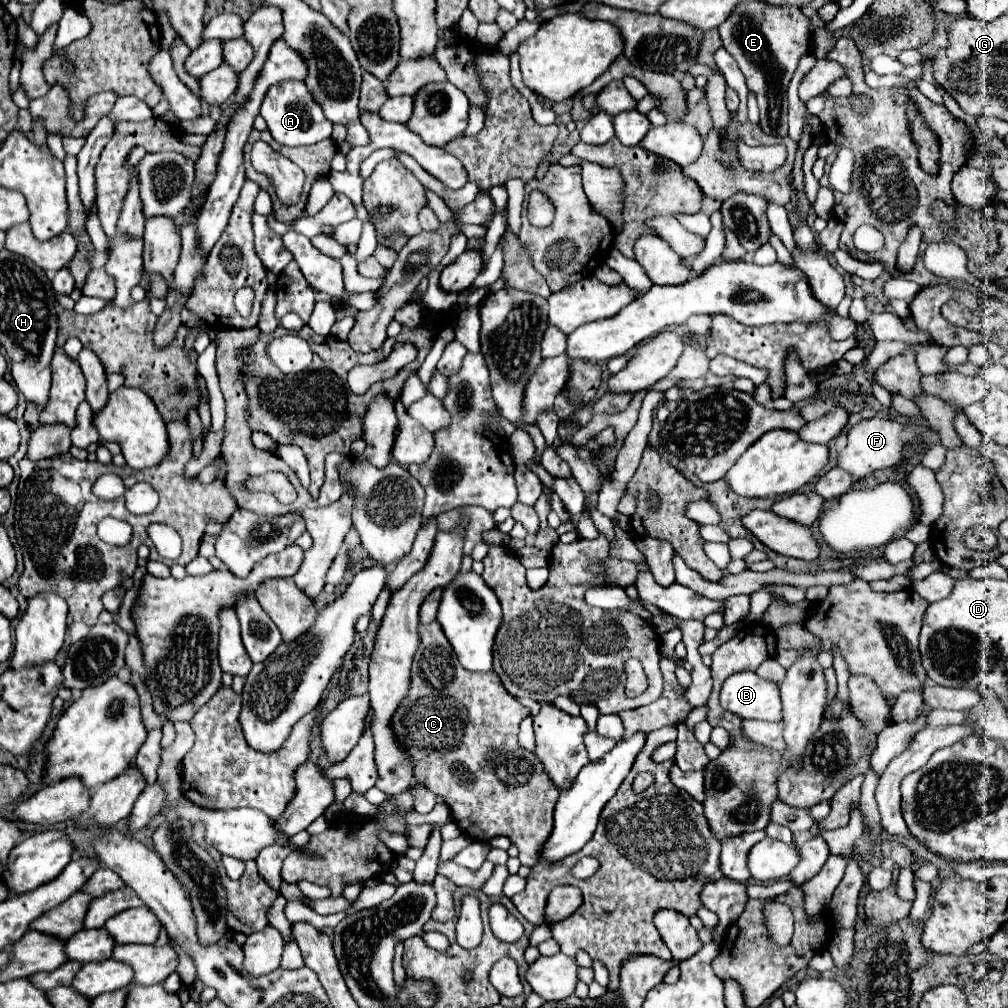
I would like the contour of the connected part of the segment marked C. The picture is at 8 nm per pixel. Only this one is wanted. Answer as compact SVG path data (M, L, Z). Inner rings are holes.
M437 622L419 626L419 648L411 664L411 688L407 692L407 700L403 700L403 704L399 704L395 710L395 716L391 716L395 740L411 758L413 776L425 788L445 800L455 824L465 836L477 842L489 842L495 836L507 836L518 848L521 865L532 867L539 862L541 848L553 829L553 812L559 792L547 780L543 764L537 760L537 756L531 752L521 752L517 746L517 732L521 724L519 708L519 702L503 688L499 676L493 670L469 672L459 664Z

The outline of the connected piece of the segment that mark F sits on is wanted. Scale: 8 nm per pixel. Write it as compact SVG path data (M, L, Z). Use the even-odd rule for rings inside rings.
M871 418L871 420L863 420L863 422L855 424L847 434L847 438L849 438L847 446L837 452L837 466L855 478L863 478L875 470L899 464L903 458L901 440L899 440L901 430L903 430L903 426L899 422L885 420L885 418Z

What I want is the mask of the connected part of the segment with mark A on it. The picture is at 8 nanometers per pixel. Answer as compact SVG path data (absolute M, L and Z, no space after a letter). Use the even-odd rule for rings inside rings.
M287 80L285 84L275 84L267 90L259 114L265 118L271 136L285 146L303 146L331 138L331 122L323 116L323 110L315 104L309 90L299 80Z

